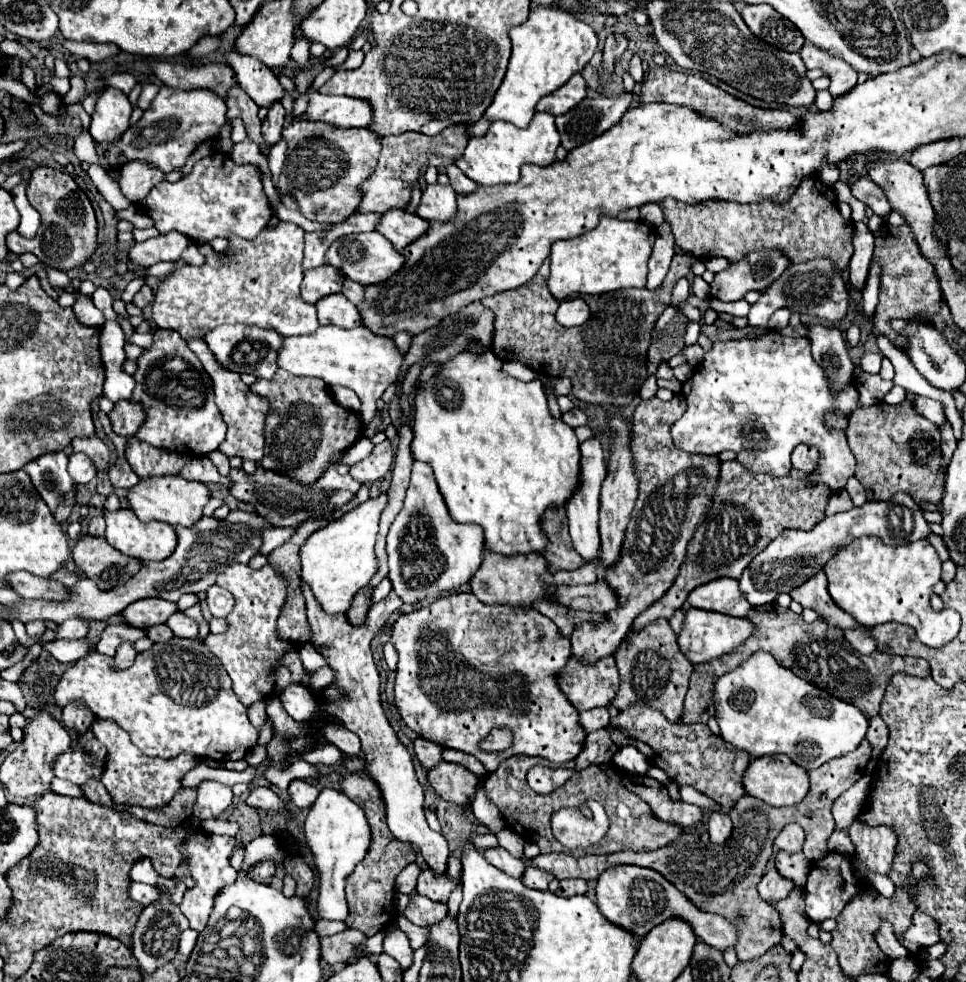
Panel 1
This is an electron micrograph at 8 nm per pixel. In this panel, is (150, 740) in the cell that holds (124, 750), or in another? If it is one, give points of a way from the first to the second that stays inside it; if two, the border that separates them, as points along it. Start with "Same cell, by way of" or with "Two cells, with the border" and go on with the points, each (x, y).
Two cells, with the border (123, 730), (129, 734), (131, 742), (147, 756), (173, 759), (182, 753), (191, 753), (201, 760)

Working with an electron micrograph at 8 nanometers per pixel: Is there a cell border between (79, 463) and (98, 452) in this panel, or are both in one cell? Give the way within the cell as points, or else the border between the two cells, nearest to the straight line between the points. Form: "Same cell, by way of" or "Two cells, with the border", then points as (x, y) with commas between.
Two cells, with the border (69, 452), (76, 451), (76, 453), (85, 453), (95, 463), (96, 469), (98, 471)

